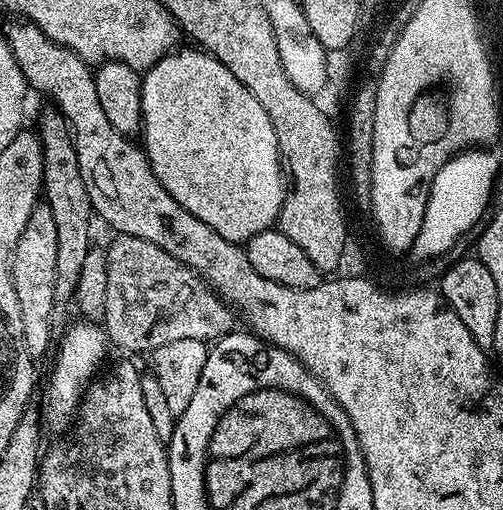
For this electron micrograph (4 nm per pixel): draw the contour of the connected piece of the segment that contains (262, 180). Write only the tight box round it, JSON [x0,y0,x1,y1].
[140,49,284,245]

